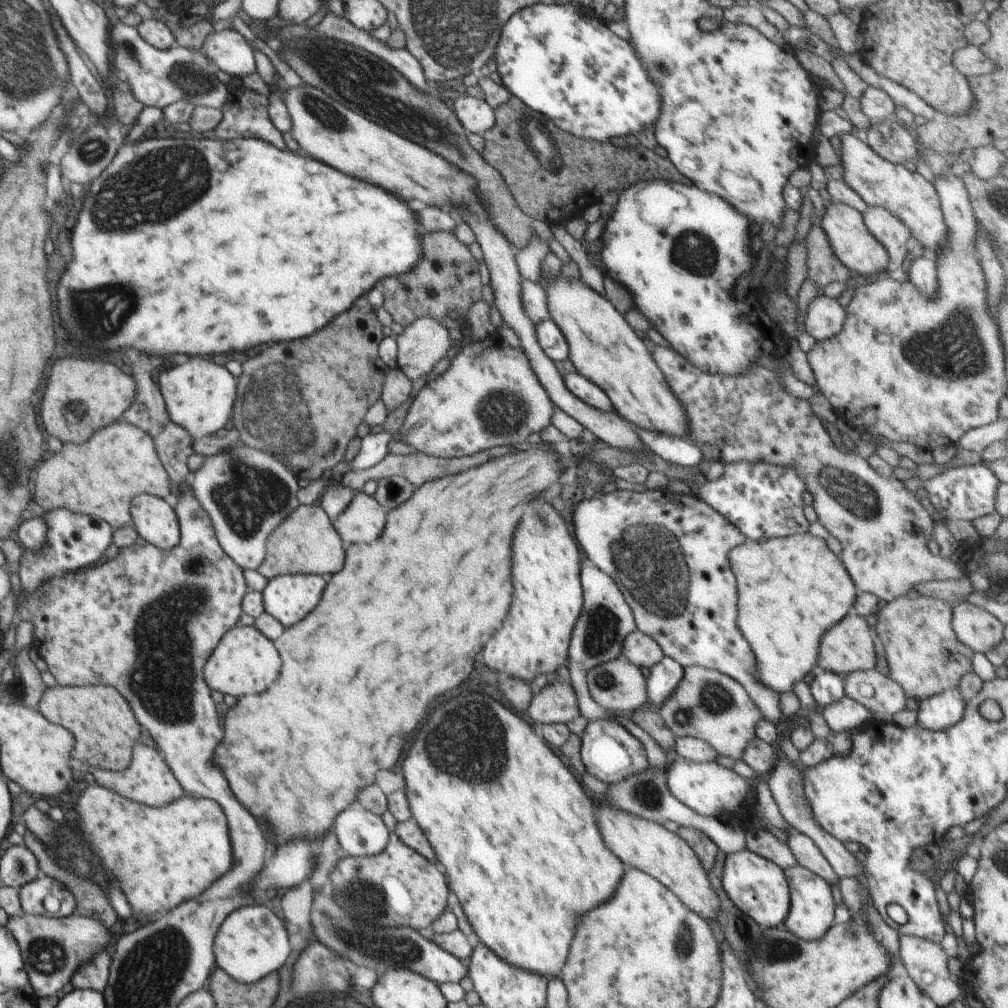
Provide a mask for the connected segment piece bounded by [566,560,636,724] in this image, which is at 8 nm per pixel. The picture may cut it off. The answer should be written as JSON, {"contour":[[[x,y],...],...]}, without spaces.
{"contour":[[[588,560],[581,564],[580,581],[582,591],[584,592],[583,612],[578,618],[570,648],[568,662],[566,666],[570,671],[571,686],[575,691],[577,704],[581,716],[584,716],[590,724],[600,722],[600,720],[612,720],[612,722],[621,722],[623,716],[630,718],[628,714],[608,712],[592,699],[588,684],[586,682],[587,673],[600,664],[605,664],[610,660],[615,660],[622,654],[622,648],[626,636],[634,632],[636,624],[630,606],[625,602],[625,598],[620,588],[614,583],[614,580],[606,572],[602,572]]]}

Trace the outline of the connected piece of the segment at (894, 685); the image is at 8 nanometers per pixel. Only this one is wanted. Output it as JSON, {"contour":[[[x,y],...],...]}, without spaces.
{"contour":[[[875,669],[844,676],[844,692],[845,696],[876,714],[875,720],[884,720],[886,724],[893,721],[894,714],[906,708],[908,700],[896,680]]]}

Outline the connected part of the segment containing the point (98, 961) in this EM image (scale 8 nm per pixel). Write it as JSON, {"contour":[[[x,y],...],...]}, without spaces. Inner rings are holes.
{"contour":[[[107,951],[98,954],[90,964],[82,966],[72,978],[75,989],[92,989],[103,993],[110,978],[111,957]]]}

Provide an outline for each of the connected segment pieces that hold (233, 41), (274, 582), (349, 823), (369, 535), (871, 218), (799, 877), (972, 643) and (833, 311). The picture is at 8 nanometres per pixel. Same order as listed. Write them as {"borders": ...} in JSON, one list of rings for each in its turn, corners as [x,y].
{"borders":[[[[236,30],[211,32],[203,44],[204,54],[222,72],[242,79],[257,72],[254,50]]],[[[296,574],[275,577],[268,582],[262,593],[265,613],[276,618],[284,629],[295,626],[310,610],[314,610],[324,586],[326,582],[319,575]]],[[[352,804],[334,820],[334,830],[347,856],[378,856],[386,850],[390,832],[381,816]]],[[[356,493],[346,511],[335,521],[334,529],[342,536],[346,548],[350,544],[372,544],[380,538],[386,524],[382,506],[373,496]]],[[[868,207],[863,213],[863,220],[870,234],[885,248],[891,266],[902,266],[904,260],[910,257],[907,241],[911,236],[904,222],[883,207]]],[[[801,865],[786,868],[784,873],[788,884],[790,884],[790,909],[782,926],[790,934],[794,934],[794,936],[803,940],[820,940],[822,936],[826,936],[826,932],[834,924],[835,902],[830,884],[822,876],[813,874]]],[[[960,601],[952,609],[951,626],[958,641],[968,646],[973,653],[986,654],[994,650],[998,644],[1002,643],[1005,634],[1005,626],[999,622],[992,614],[989,614],[984,608],[974,606],[966,601]]],[[[822,293],[808,304],[804,314],[804,330],[817,342],[837,336],[846,320],[846,309],[840,302]]]]}

